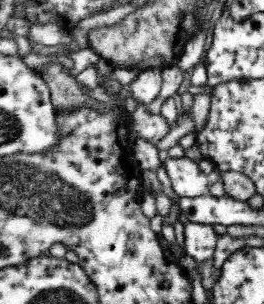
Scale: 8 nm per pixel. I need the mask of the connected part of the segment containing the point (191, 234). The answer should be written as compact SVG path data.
M185 222L186 253L196 263L210 259L215 252L217 234L208 224Z

